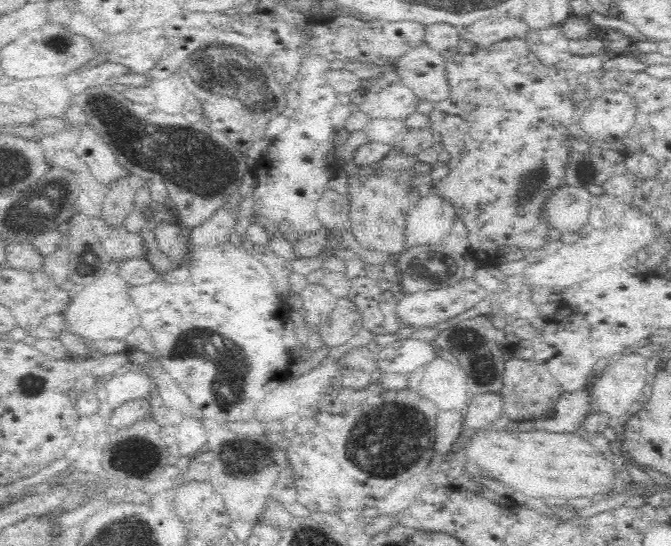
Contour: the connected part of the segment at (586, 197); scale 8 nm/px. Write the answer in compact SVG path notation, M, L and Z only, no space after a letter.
M577 187L571 191L559 191L553 194L544 210L546 222L554 222L550 232L556 232L554 238L562 239L571 234L564 234L564 230L586 230L593 198L594 189L591 187Z

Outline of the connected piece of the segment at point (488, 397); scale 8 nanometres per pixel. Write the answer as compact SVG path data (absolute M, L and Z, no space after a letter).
M473 393L464 411L466 430L468 428L484 428L490 426L496 418L503 414L503 400L499 393Z

